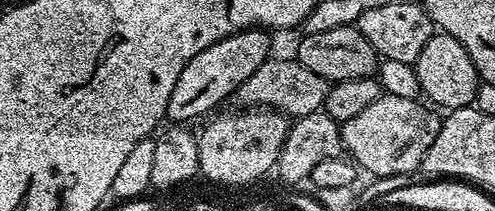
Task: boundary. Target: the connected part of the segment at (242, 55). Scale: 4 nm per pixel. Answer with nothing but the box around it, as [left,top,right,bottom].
[166,27,273,123]

